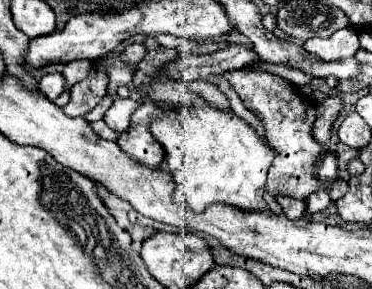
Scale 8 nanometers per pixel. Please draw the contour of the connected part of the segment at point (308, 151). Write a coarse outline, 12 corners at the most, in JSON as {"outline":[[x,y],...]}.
{"outline":[[261,71],[223,73],[275,149],[267,191],[307,199],[315,103]]}

